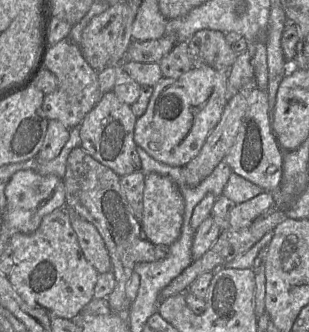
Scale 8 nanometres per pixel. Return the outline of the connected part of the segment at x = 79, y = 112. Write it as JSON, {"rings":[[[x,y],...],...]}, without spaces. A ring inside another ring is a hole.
{"rings":[[[68,37],[50,45],[44,67],[57,78],[57,88],[44,96],[42,110],[48,120],[58,120],[67,128],[79,126],[83,118],[99,102],[103,93],[96,72],[85,60],[78,44]]]}

